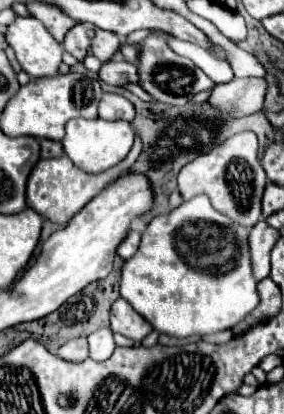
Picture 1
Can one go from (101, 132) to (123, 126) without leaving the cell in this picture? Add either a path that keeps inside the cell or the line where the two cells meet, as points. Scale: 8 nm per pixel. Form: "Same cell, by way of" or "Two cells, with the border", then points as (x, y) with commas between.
Same cell, by way of (112, 132)

